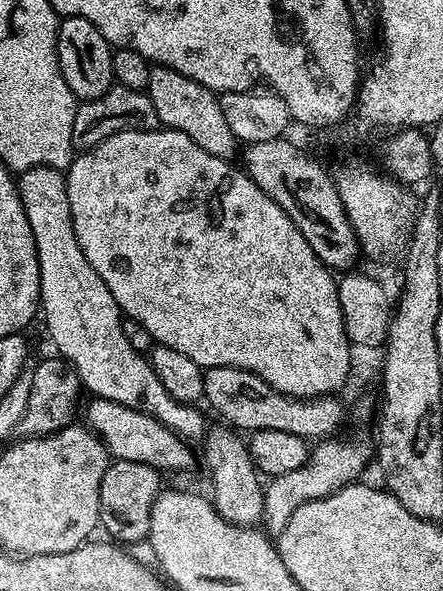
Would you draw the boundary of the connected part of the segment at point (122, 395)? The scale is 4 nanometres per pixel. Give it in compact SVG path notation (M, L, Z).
M36 166L30 170L20 171L16 179L17 191L21 197L23 208L27 212L27 220L31 224L33 239L37 245L37 259L39 260L39 272L41 273L41 300L40 313L45 314L45 330L53 341L53 346L58 355L64 358L66 363L76 372L86 391L90 395L106 398L115 404L123 404L132 410L142 410L159 420L169 430L173 430L180 438L186 440L204 439L207 429L207 421L197 411L196 405L175 400L163 388L159 376L153 370L148 357L142 351L131 348L127 336L123 336L121 323L123 315L117 307L115 296L103 284L99 272L87 264L87 256L83 256L83 248L79 248L79 240L75 236L75 228L71 220L71 208L67 200L67 188L65 187L65 174L60 170L52 170L49 166Z

